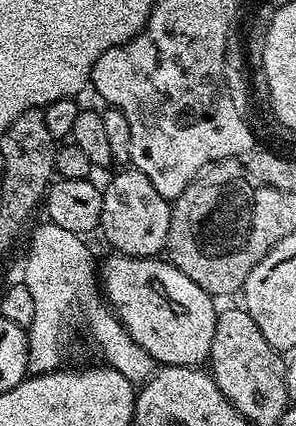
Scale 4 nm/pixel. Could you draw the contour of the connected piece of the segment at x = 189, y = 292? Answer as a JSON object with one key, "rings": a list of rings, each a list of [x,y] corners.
{"rings":[[[112,253],[111,259],[101,266],[101,294],[106,305],[110,306],[121,324],[127,327],[129,336],[149,352],[156,363],[164,366],[197,366],[202,367],[210,359],[213,348],[213,332],[217,328],[216,299],[205,292],[185,272],[171,265],[162,257],[130,258],[124,254]]]}

